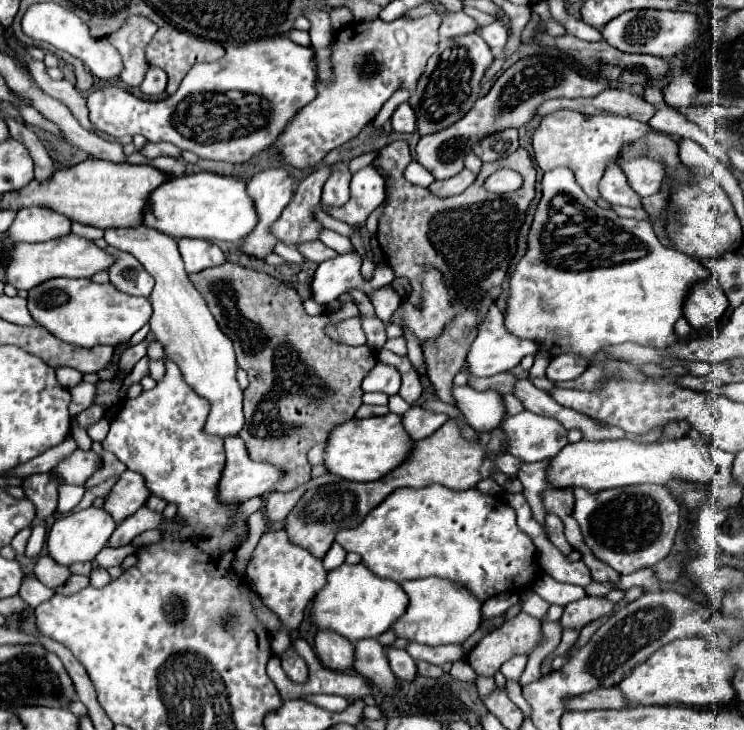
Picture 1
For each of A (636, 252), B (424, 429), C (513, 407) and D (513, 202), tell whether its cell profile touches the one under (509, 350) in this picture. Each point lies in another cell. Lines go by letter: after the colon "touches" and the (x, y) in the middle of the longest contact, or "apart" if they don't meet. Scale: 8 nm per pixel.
A: touches (518, 336)
B: apart
C: apart
D: touches (477, 334)

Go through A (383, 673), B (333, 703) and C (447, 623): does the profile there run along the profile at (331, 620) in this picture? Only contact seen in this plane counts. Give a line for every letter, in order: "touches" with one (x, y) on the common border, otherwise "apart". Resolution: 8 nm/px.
A: touches (366, 637)
B: apart
C: touches (406, 608)

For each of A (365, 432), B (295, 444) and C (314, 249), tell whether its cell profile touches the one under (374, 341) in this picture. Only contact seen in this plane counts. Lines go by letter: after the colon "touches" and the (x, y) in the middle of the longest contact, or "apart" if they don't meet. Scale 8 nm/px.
A: apart
B: touches (371, 348)
C: apart

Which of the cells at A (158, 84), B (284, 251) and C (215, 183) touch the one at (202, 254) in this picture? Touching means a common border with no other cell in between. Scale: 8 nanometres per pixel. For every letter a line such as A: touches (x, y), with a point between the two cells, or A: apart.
A: apart
B: apart
C: touches (193, 238)

